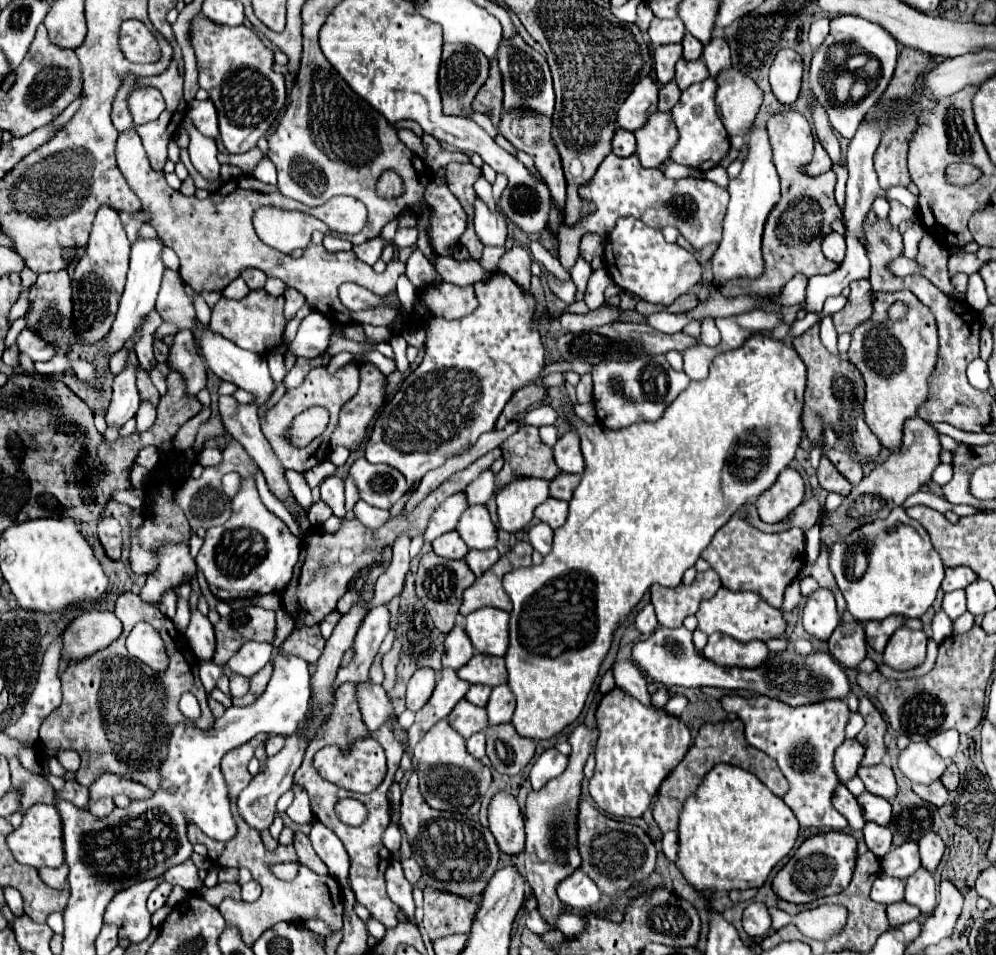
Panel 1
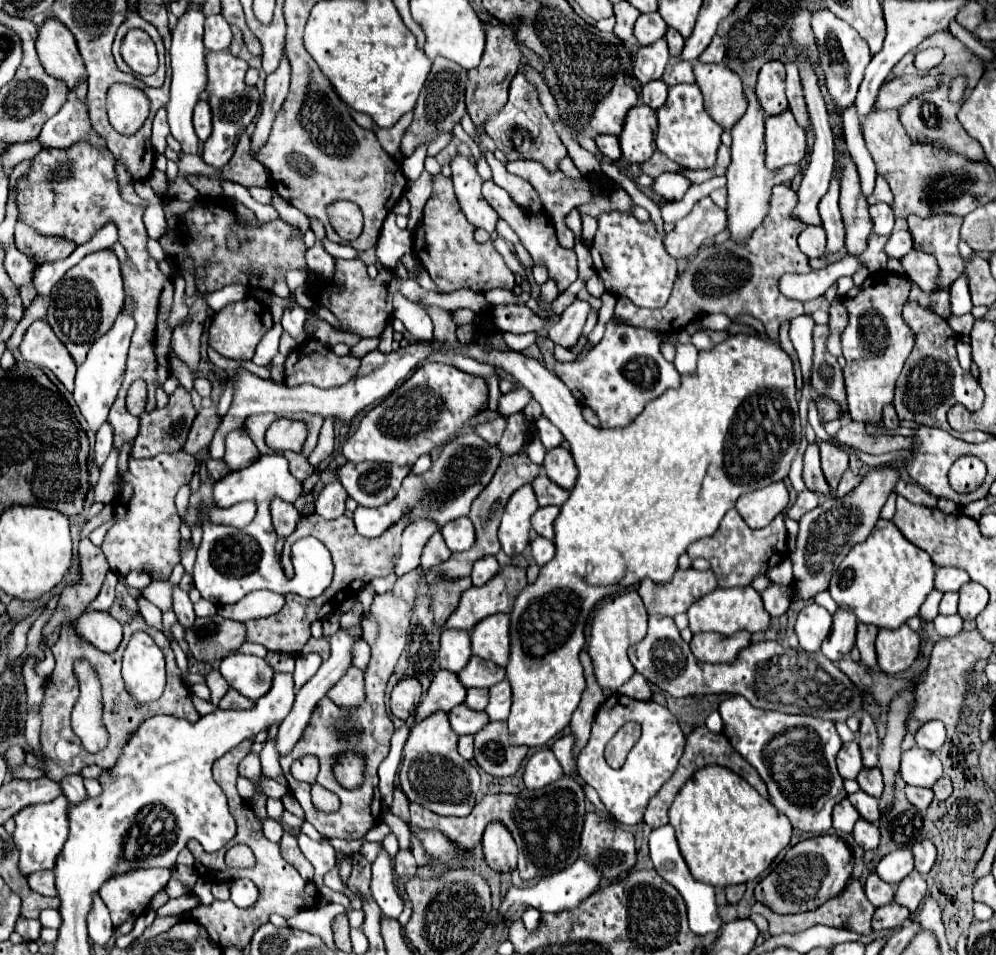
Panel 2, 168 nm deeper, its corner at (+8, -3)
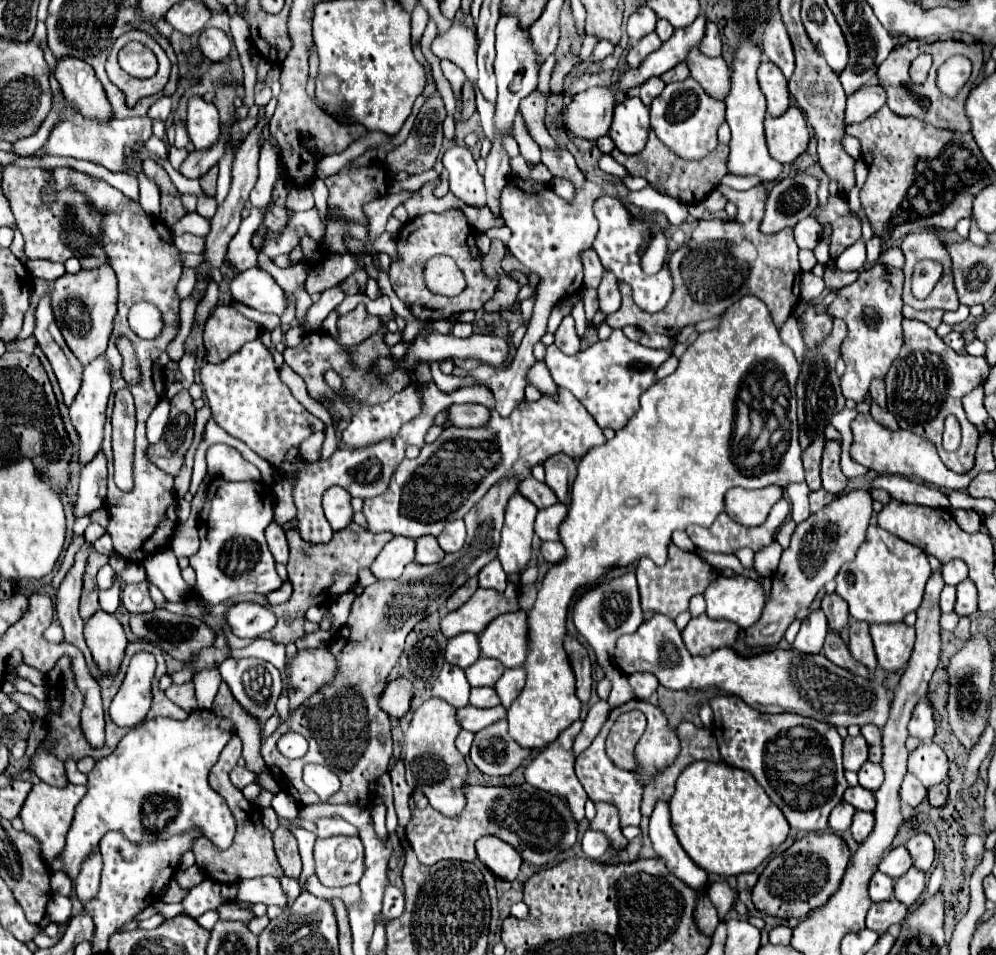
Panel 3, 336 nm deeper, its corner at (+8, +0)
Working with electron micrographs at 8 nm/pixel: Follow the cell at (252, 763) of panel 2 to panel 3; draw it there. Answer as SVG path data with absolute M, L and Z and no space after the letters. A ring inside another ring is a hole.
M236 766L236 768L230 772L230 780L232 780L234 786L244 788L246 784L256 782L256 774L254 774L252 770L248 770L246 766Z

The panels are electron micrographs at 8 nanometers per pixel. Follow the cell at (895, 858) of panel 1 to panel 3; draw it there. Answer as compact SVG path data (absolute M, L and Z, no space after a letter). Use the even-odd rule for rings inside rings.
M896 846L890 852L886 852L886 856L882 858L882 862L878 864L878 870L888 874L892 880L898 880L900 876L904 876L912 866L912 858L910 852L906 850L906 846Z

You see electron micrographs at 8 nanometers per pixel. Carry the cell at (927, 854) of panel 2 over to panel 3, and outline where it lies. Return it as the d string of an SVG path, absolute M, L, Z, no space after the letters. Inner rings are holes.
M918 834L918 836L908 840L906 848L908 848L908 852L914 860L914 866L922 872L928 872L928 868L934 862L934 842L932 842L932 838L928 834Z

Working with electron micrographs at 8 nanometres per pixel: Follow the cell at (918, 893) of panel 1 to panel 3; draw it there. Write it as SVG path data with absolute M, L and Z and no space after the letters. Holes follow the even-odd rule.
M912 866L900 880L894 882L894 896L902 904L912 906L920 898L920 894L924 892L924 886L926 886L924 872L920 872L918 868Z

